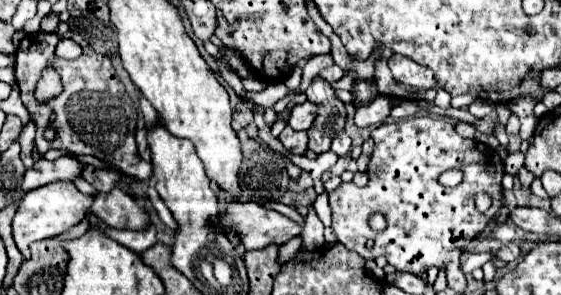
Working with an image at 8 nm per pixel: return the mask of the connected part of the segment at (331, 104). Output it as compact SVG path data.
M316 77L312 81L312 85L306 89L306 95L312 103L316 101L316 105L318 105L318 117L312 125L312 129L308 131L308 137L310 137L308 147L316 155L320 155L330 149L332 137L344 129L344 119L346 119L344 103L334 97L332 87L320 77Z

